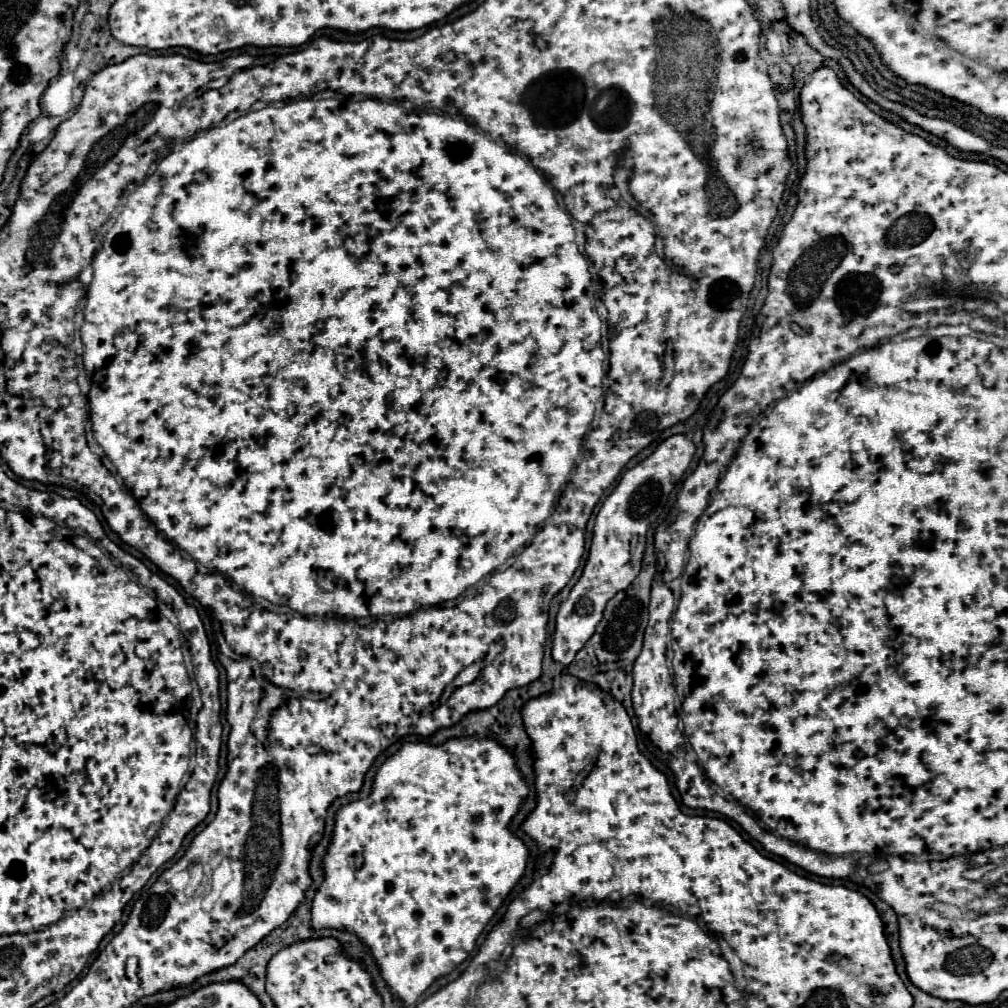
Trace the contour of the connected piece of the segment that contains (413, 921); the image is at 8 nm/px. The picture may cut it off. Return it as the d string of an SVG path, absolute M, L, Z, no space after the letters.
M459 738L459 740L449 740L443 746L429 746L423 742L407 742L403 748L391 756L383 766L379 768L375 782L373 782L373 792L369 798L361 802L351 802L343 808L339 808L335 816L335 832L333 832L333 842L327 850L323 870L325 870L325 882L319 886L315 894L315 904L311 906L311 924L313 928L347 928L355 932L371 950L375 956L381 976L385 978L389 990L403 1000L403 1004L415 1004L415 1000L433 984L435 978L449 974L457 964L461 964L469 952L475 948L477 936L483 932L485 924L493 918L497 908L501 906L503 898L509 894L511 886L519 882L525 870L527 854L529 850L525 844L515 838L509 830L507 824L517 814L521 806L521 798L525 798L529 792L521 772L515 766L513 756L509 754L507 748L499 746L495 738Z

